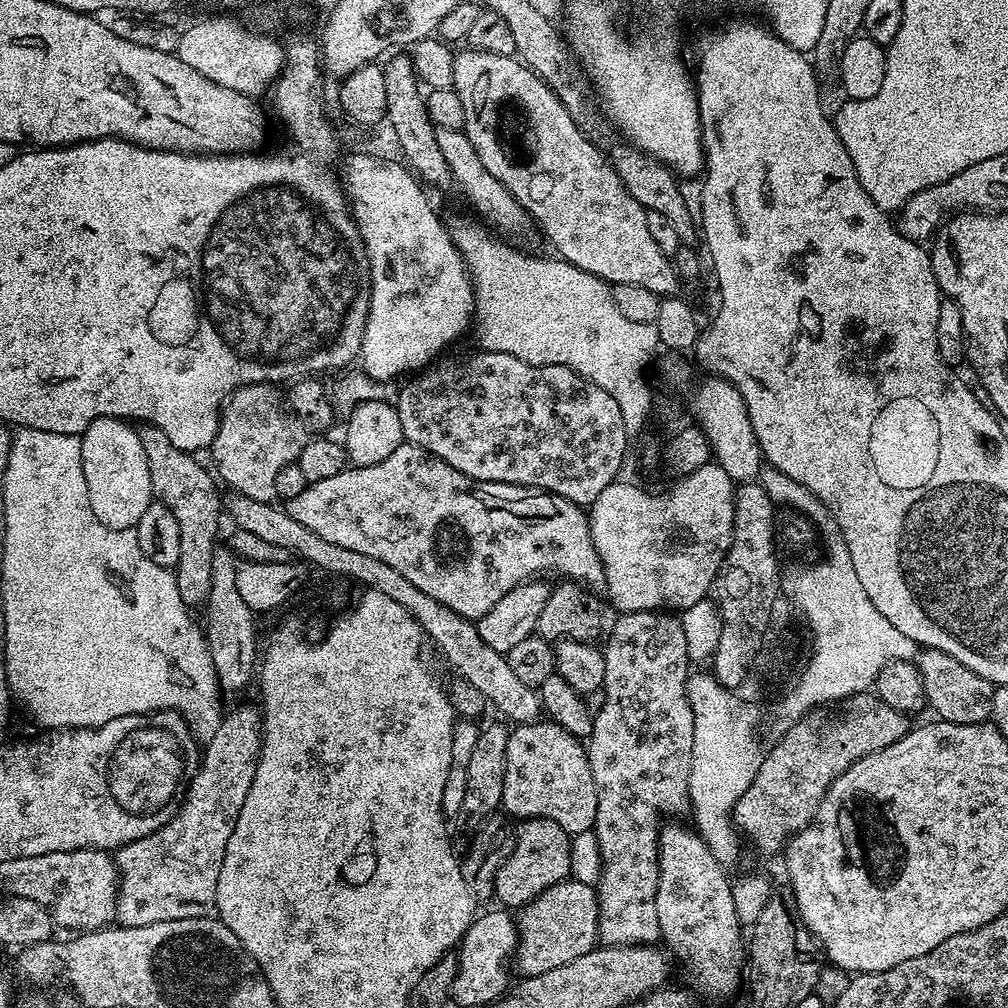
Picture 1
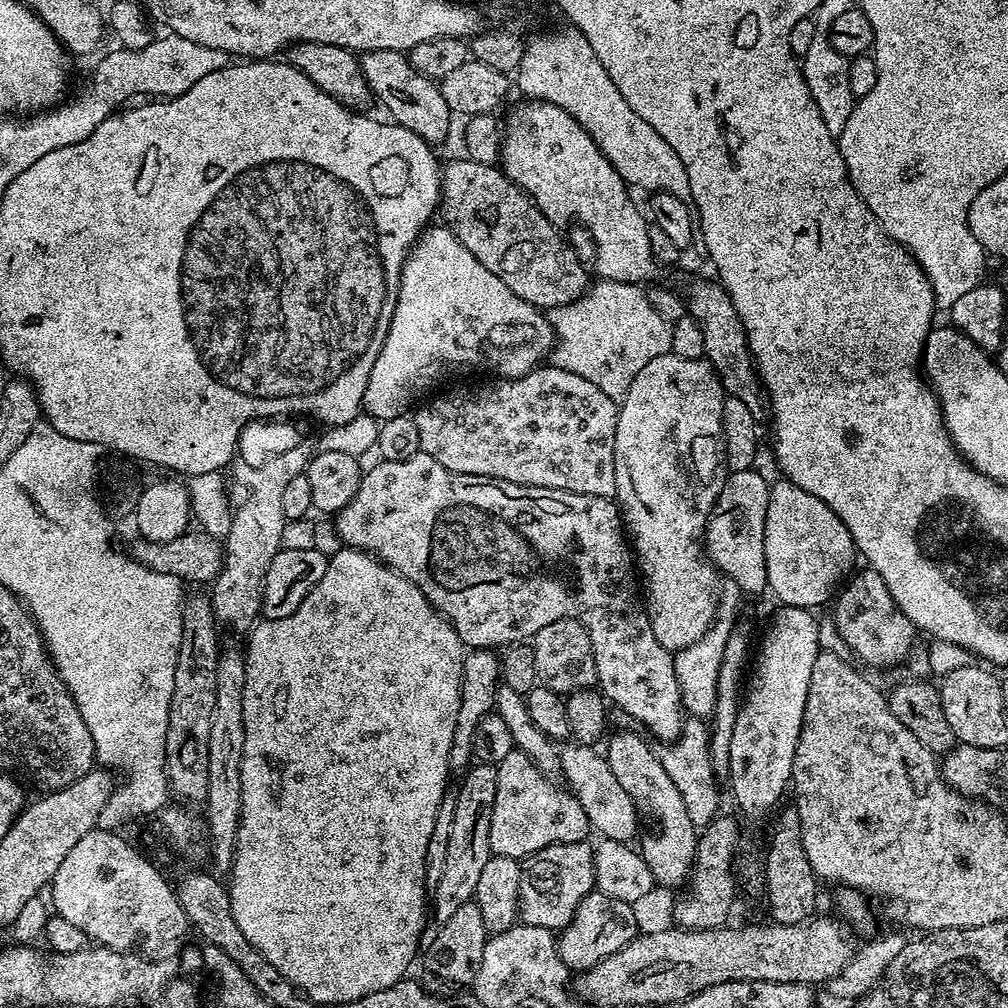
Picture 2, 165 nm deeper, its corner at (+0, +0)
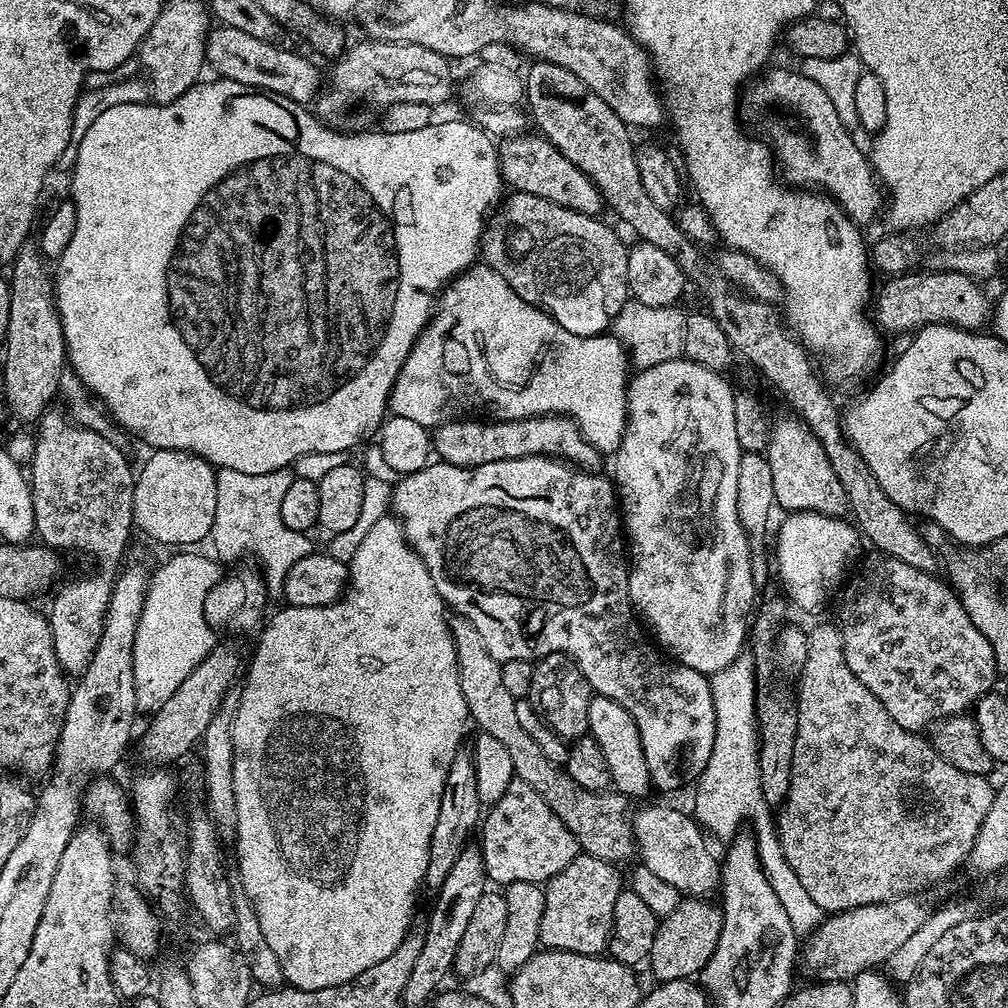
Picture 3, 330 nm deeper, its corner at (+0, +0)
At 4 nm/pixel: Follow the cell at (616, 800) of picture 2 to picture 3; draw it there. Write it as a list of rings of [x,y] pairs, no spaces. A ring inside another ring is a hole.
[[[646,806],[636,816],[632,818],[632,834],[636,842],[638,860],[645,868],[649,868],[658,878],[663,878],[670,882],[681,894],[688,898],[708,898],[717,891],[720,886],[720,864],[712,857],[712,852],[708,849],[708,844],[704,841],[705,833],[701,825],[696,823],[695,817],[668,806]]]

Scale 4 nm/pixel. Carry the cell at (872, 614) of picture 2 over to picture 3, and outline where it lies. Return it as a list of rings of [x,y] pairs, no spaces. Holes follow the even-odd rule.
[[[882,552],[869,553],[847,573],[838,592],[840,605],[834,620],[842,636],[846,666],[886,706],[886,714],[898,726],[920,734],[947,716],[967,713],[981,696],[993,691],[992,683],[998,679],[996,659],[990,642],[970,622],[959,595],[943,579],[935,580],[933,573],[914,570],[914,566]]]

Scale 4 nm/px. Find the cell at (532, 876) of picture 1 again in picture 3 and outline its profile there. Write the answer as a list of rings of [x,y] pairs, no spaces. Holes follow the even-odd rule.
[[[577,854],[566,870],[547,881],[544,888],[544,913],[540,942],[545,949],[562,950],[587,956],[601,955],[612,935],[614,902],[622,891],[617,865],[587,854]]]

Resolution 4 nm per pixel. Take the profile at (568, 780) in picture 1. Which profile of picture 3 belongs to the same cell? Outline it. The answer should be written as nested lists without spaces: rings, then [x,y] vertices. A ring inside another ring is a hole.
[[[513,778],[510,786],[496,804],[487,809],[482,820],[484,837],[478,841],[484,856],[484,874],[493,885],[507,886],[514,882],[530,882],[543,885],[553,880],[581,851],[580,844],[566,830],[566,822],[542,802],[542,794],[534,786]]]

